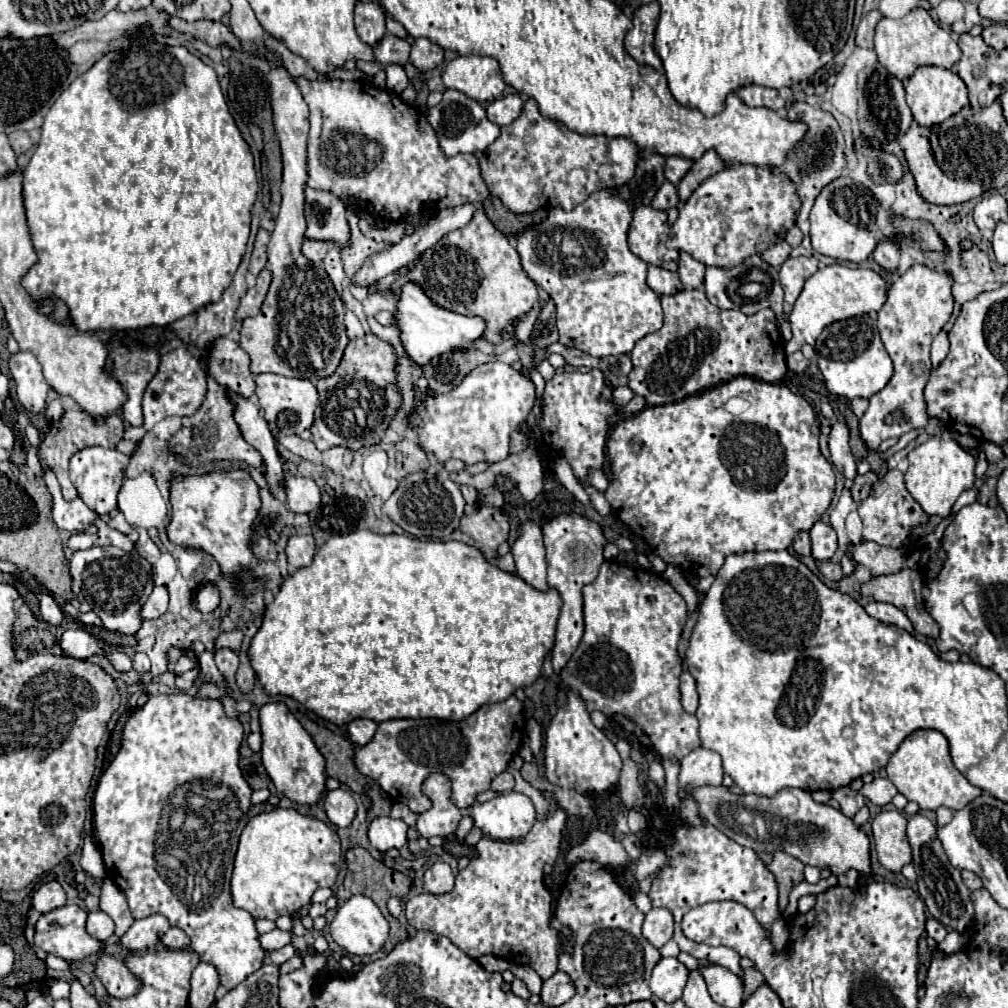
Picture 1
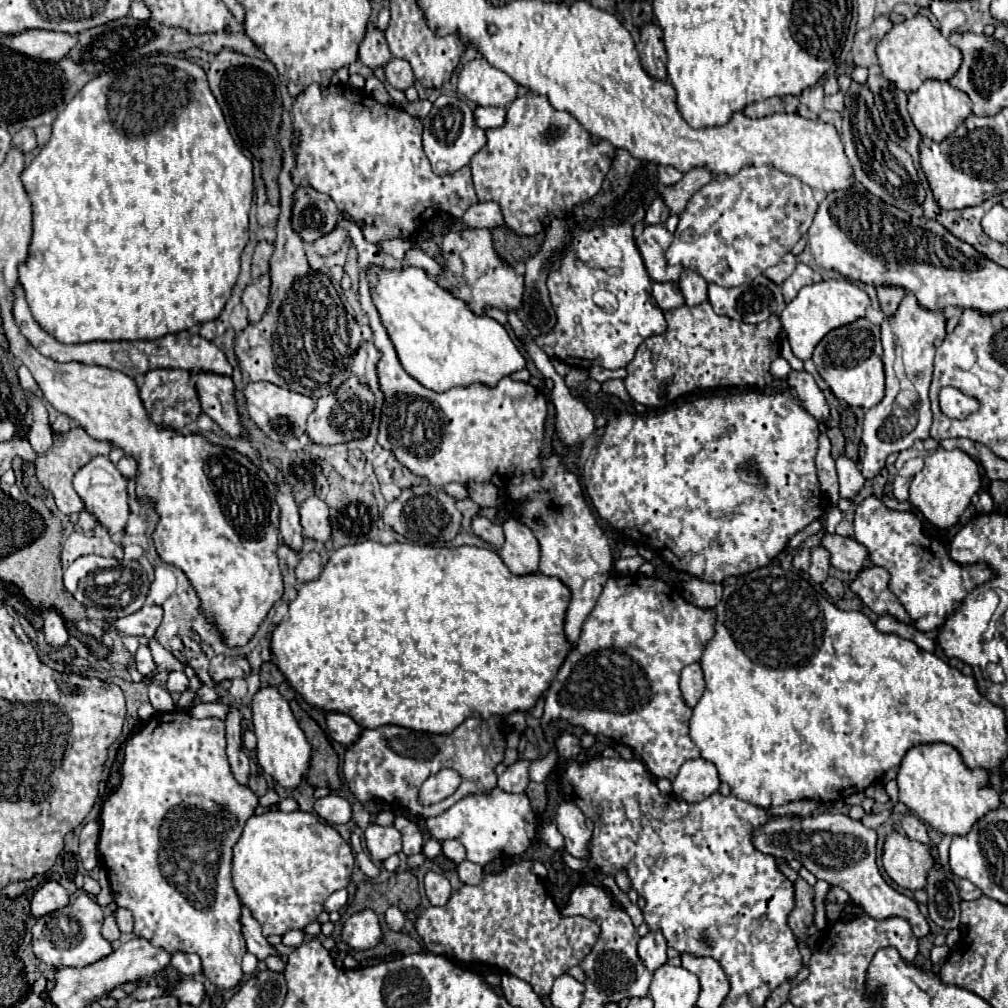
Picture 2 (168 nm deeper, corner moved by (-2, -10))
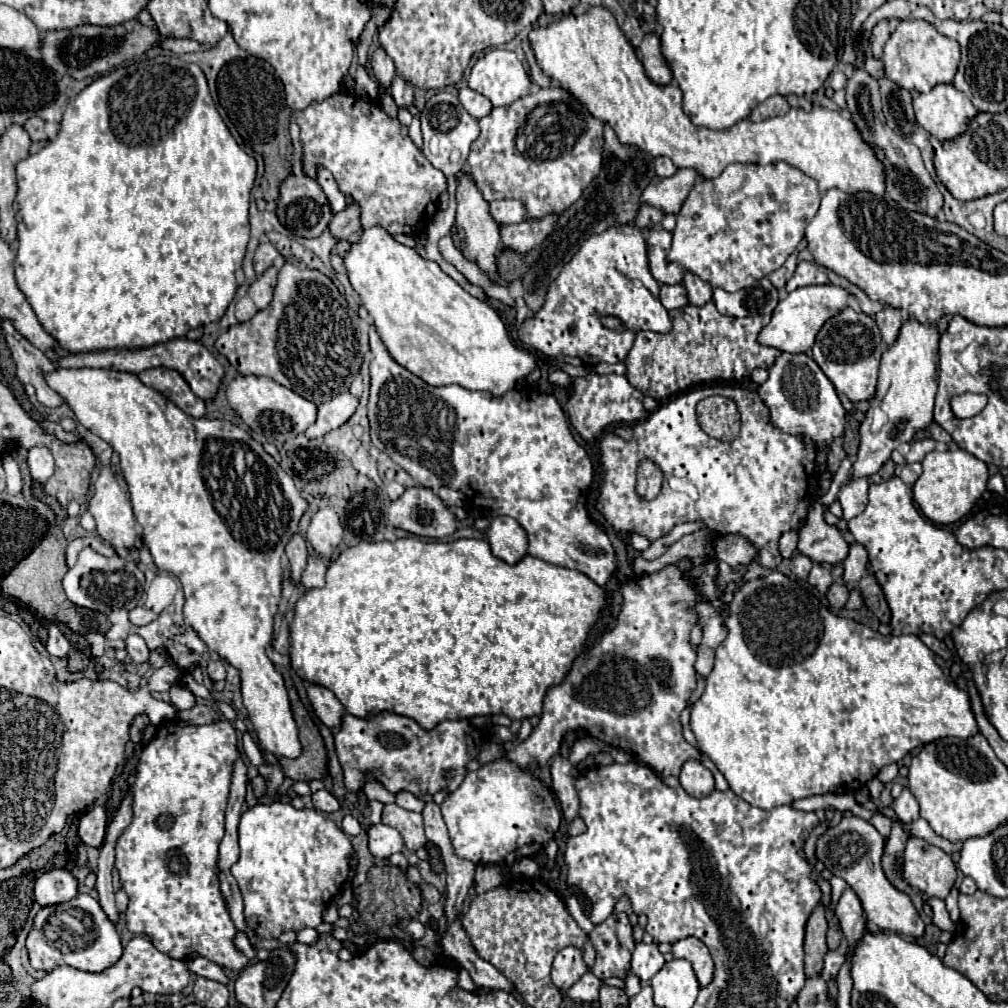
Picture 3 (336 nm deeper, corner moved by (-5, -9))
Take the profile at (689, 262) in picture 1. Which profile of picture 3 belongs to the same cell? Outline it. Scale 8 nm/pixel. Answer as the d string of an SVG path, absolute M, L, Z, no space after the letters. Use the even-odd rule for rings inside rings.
M686 271L684 275L684 287L688 291L688 301L692 305L706 305L712 299L712 287L690 271Z

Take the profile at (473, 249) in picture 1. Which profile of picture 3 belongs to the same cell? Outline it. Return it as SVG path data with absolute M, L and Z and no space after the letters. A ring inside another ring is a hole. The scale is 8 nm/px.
M464 171L458 177L458 187L456 187L456 203L458 203L458 211L456 211L456 231L462 237L462 253L468 259L474 259L476 265L496 283L502 283L502 279L496 273L496 261L494 261L494 253L500 245L500 227L494 221L494 217L490 215L488 203L484 201L480 189L476 187L472 173Z

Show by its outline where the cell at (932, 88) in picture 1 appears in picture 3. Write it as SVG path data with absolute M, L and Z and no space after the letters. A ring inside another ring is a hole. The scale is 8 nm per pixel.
M936 85L932 91L914 97L914 113L918 125L932 137L944 141L962 135L978 109L954 85Z

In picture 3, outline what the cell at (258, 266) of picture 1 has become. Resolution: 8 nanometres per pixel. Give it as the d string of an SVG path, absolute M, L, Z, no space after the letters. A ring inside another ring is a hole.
M264 239L258 245L256 253L254 253L254 271L256 271L256 275L262 275L274 263L276 257L278 257L278 251L274 249L274 245L268 239Z

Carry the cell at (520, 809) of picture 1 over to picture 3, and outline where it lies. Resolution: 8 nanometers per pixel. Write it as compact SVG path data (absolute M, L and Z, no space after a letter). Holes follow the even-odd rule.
M502 757L484 763L478 771L468 771L456 791L452 791L440 805L454 853L474 865L512 865L516 859L530 857L544 849L556 835L562 822L562 813L556 807L554 793L530 769L520 769L510 759Z

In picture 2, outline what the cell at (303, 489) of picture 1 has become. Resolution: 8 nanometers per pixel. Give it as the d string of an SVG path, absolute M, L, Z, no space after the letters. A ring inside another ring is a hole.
M317 496L307 498L299 506L301 514L301 526L303 526L303 536L309 536L317 542L325 542L331 536L331 526L329 526L329 508L323 500Z

